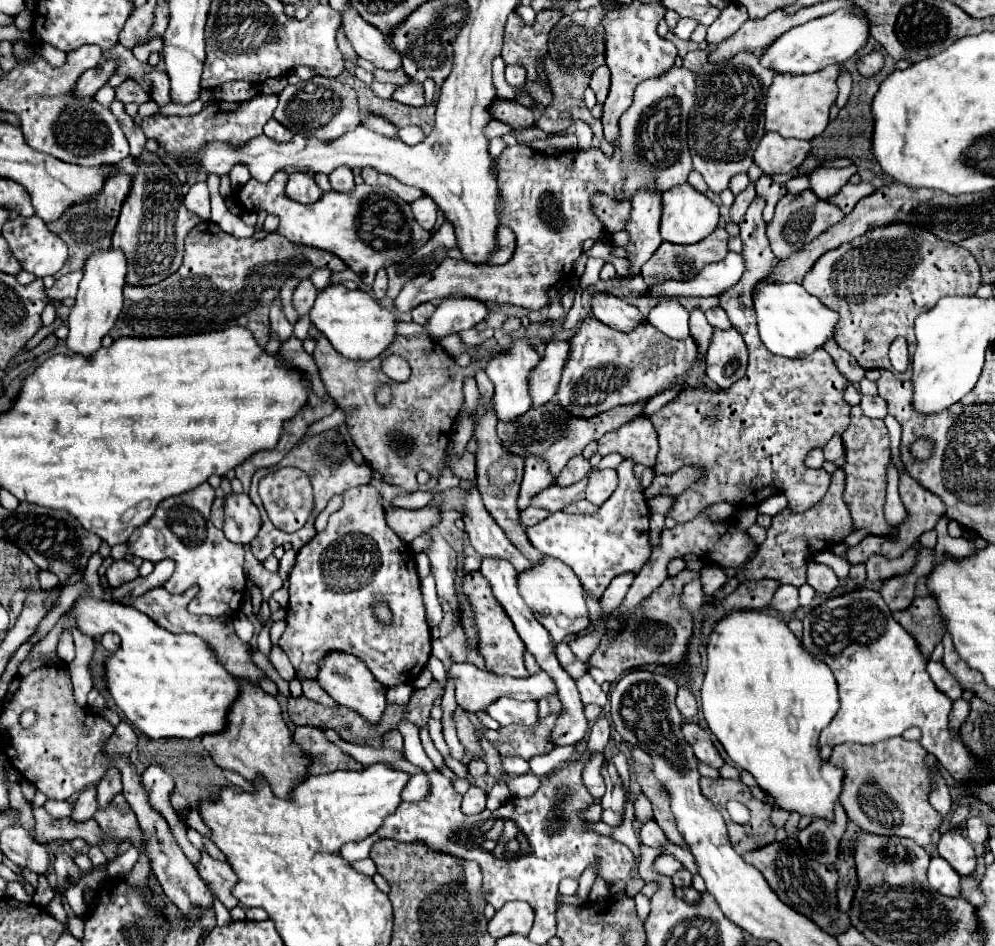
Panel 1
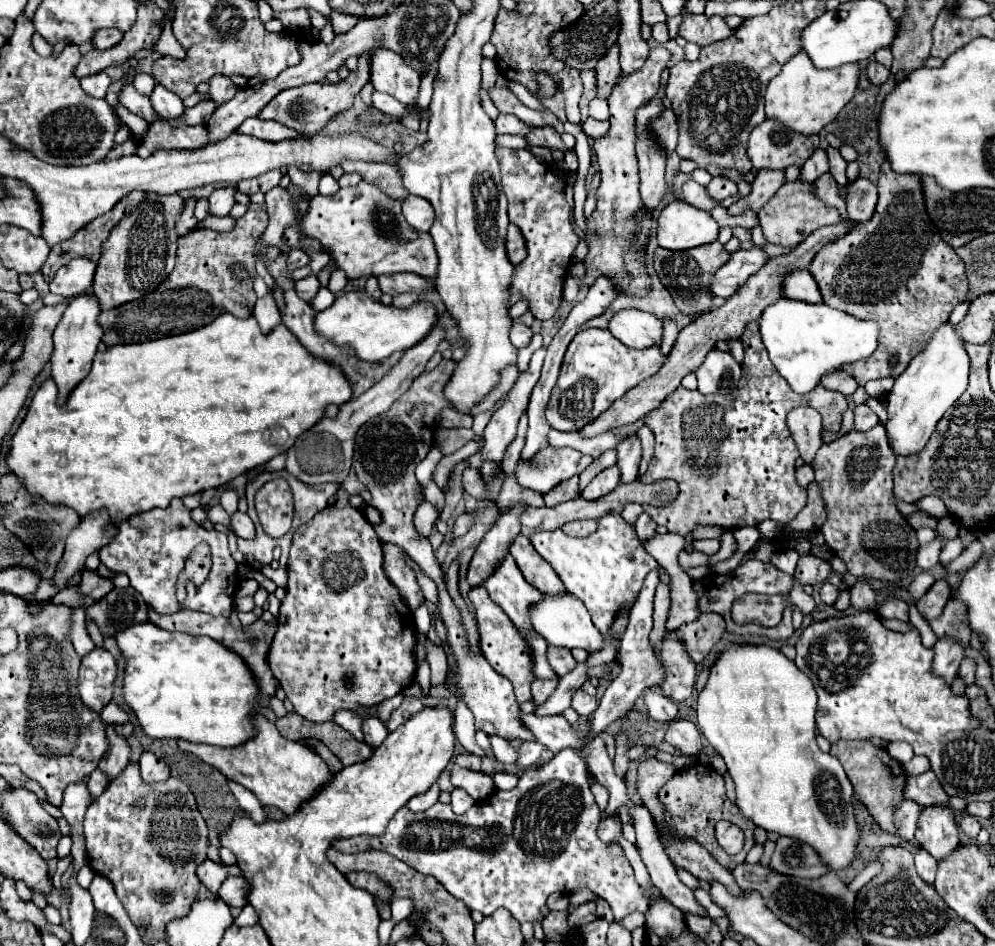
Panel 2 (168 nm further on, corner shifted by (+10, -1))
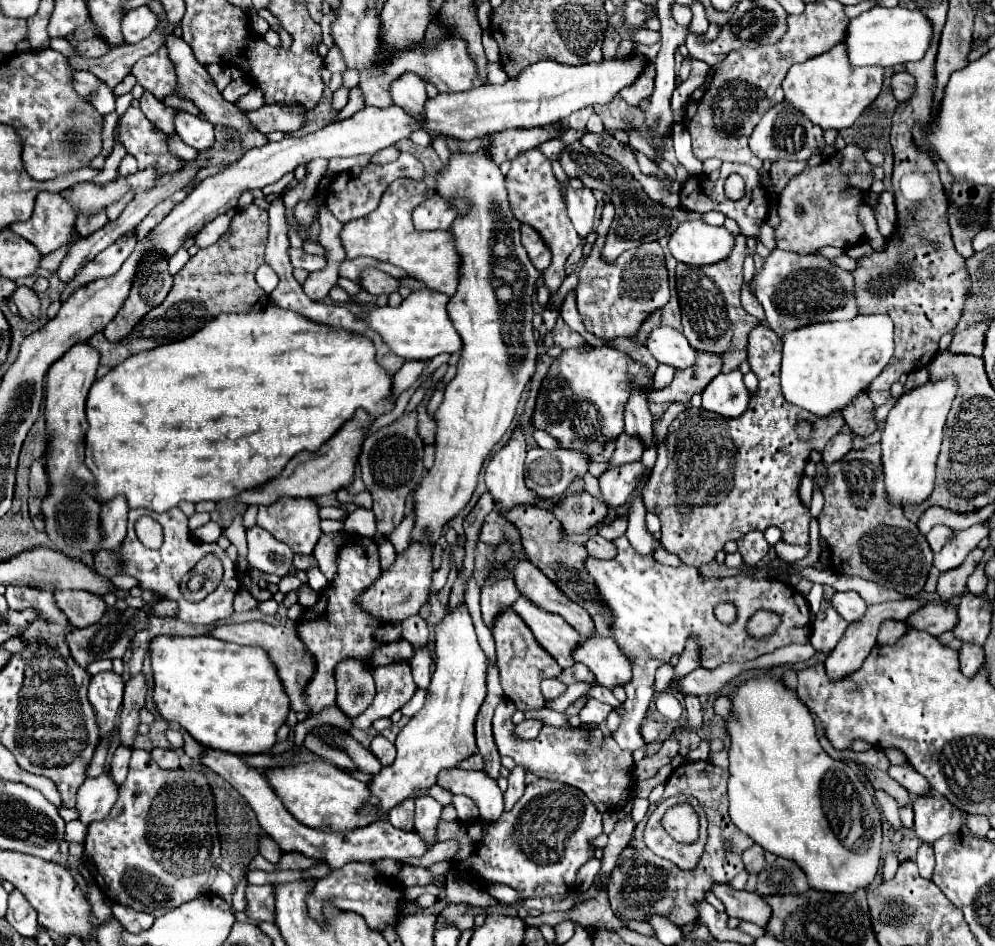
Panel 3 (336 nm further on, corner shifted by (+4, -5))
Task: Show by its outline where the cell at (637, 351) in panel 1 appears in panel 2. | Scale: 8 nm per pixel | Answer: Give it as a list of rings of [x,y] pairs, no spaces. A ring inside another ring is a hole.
[[[607,329],[579,331],[565,353],[559,381],[547,405],[549,425],[557,431],[579,431],[583,425],[591,423],[609,409],[615,399],[655,375],[665,361],[667,357],[661,353],[659,345],[651,345],[649,349],[629,349]]]

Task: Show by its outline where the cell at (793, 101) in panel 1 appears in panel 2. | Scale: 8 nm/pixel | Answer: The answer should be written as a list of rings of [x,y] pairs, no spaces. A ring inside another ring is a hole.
[[[805,51],[791,57],[781,73],[773,77],[765,93],[765,113],[781,121],[781,125],[801,135],[817,135],[827,123],[831,123],[845,103],[853,97],[859,79],[859,67],[855,63],[841,65],[837,69],[815,69]]]

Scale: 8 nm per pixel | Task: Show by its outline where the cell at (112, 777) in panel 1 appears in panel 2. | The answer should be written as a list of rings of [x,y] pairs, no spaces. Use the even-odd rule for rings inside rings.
[[[109,725],[109,741],[111,741],[111,751],[99,761],[99,771],[103,771],[107,779],[113,781],[129,763],[129,745],[123,737],[119,737],[113,731],[113,725]]]

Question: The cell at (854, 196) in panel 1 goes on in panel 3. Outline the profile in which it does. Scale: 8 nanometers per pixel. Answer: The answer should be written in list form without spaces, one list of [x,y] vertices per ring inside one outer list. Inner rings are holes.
[[[883,193],[879,199],[879,205],[875,209],[875,217],[879,223],[879,231],[885,239],[891,237],[891,233],[895,233],[895,197],[893,193]]]

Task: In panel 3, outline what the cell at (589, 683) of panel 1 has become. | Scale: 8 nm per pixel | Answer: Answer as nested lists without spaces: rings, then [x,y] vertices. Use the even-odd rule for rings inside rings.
[[[589,699],[585,703],[585,707],[579,711],[579,719],[583,725],[601,725],[607,715],[611,713],[611,705],[605,705],[601,701],[595,701],[595,699]]]

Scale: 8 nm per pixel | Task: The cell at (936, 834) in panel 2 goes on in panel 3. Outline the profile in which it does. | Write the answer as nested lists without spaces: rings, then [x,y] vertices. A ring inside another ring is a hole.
[[[931,789],[929,795],[915,797],[915,835],[933,845],[943,835],[957,833],[963,825],[963,815],[955,805],[951,805],[941,793]]]

